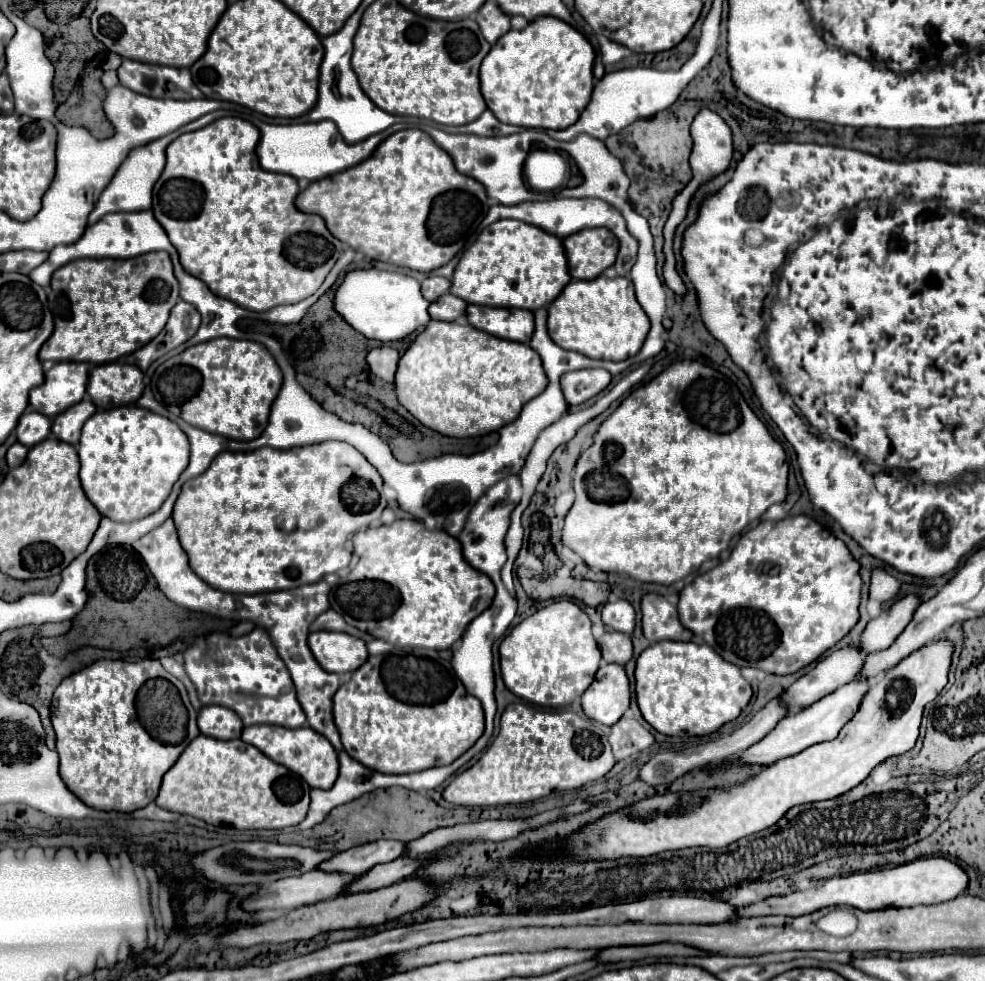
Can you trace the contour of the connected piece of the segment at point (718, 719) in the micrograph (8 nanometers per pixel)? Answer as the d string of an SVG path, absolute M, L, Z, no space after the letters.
M659 641L647 647L637 659L635 679L637 679L635 687L637 703L645 721L659 733L677 737L683 735L701 737L717 731L723 723L737 719L753 695L751 685L743 679L741 669L737 665L721 659L721 655L717 655L711 647L707 647L707 643L697 645L693 641Z

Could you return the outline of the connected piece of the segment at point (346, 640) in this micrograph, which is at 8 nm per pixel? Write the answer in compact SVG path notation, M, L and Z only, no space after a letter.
M315 631L309 635L307 645L317 663L329 673L355 671L369 657L365 641L347 633Z

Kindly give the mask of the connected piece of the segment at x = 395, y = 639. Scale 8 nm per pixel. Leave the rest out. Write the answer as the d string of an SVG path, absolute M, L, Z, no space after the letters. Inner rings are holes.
M403 519L391 525L381 527L367 527L353 537L353 551L359 555L357 565L351 569L347 577L333 587L329 595L331 609L341 613L345 621L361 631L377 639L385 639L387 643L395 645L409 645L409 647L429 647L429 649L449 649L455 641L461 639L467 625L481 615L493 601L495 585L487 575L473 569L461 553L461 545L455 537L443 530L428 530L423 523ZM385 583L397 591L397 607L393 611L385 611ZM343 589L345 589L345 603L343 603ZM349 607L371 607L371 609L343 609Z

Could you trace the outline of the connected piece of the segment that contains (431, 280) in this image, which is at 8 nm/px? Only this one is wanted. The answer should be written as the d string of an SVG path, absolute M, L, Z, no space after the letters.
M427 277L421 283L421 293L427 301L435 301L441 295L445 295L449 291L449 287L451 287L451 281L445 277Z

